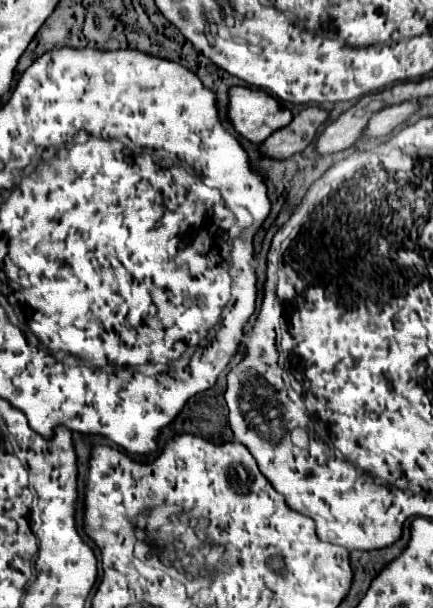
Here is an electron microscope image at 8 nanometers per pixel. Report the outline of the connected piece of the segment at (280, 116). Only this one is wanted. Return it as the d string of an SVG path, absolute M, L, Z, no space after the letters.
M234 86L230 90L228 118L244 138L260 144L272 132L288 126L294 116L268 92L252 86Z

